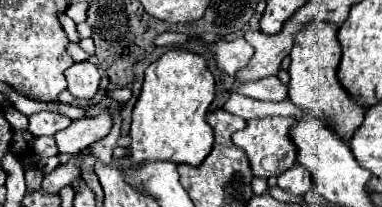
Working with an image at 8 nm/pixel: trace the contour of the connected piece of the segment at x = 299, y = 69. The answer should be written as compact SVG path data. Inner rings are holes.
M310 19L294 37L294 47L290 53L290 85L288 85L288 97L294 105L308 109L308 111L322 111L322 117L328 121L328 125L338 131L344 141L348 141L348 135L352 135L364 119L364 107L360 107L340 85L336 77L336 69L340 63L340 43L338 43L338 25L328 23L324 19Z

